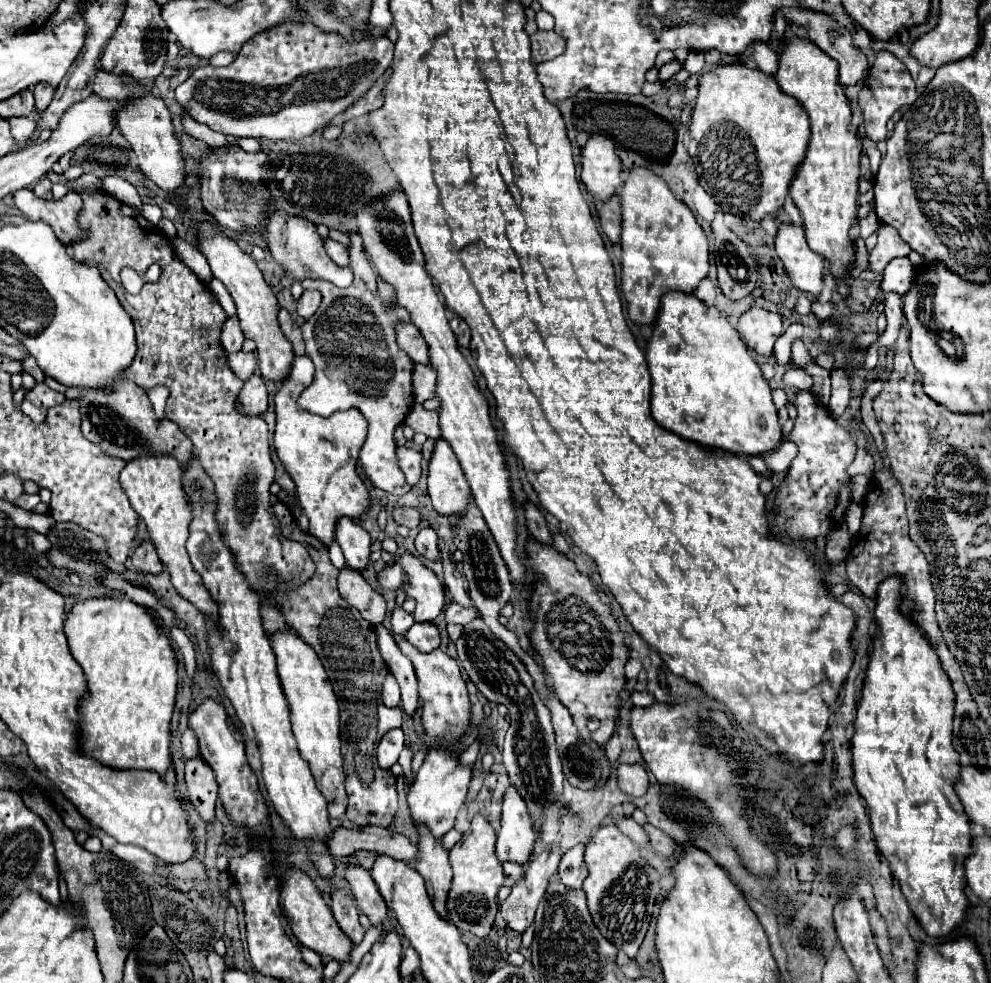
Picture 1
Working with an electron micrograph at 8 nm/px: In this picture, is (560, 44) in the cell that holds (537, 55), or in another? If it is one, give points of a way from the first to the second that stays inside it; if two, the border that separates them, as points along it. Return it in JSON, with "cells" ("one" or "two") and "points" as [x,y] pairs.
{"cells":"one","points":[[545,56]]}

